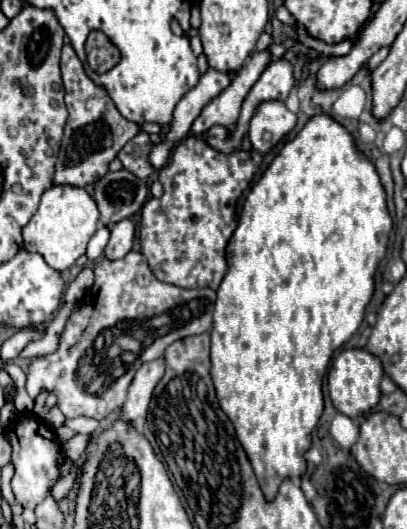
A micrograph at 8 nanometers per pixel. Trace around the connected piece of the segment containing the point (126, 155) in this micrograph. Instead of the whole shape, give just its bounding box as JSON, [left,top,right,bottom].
[119,131,155,177]

